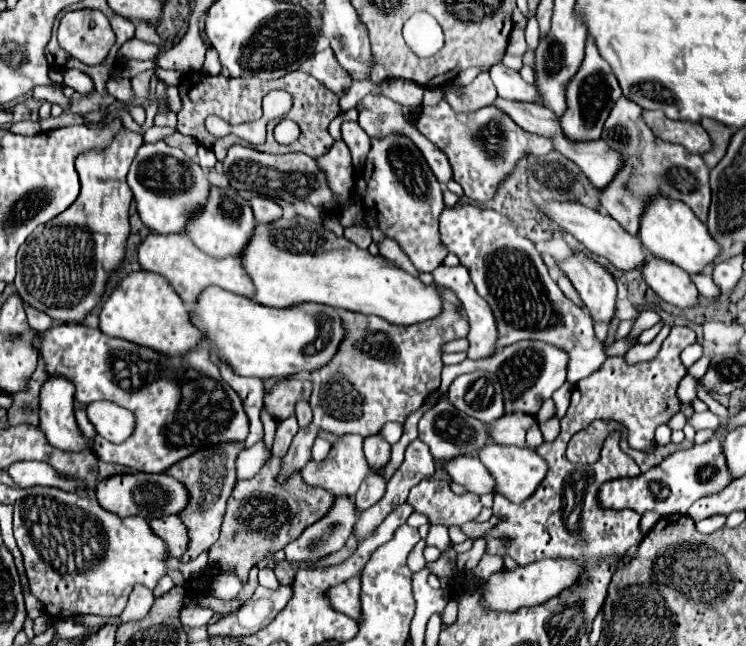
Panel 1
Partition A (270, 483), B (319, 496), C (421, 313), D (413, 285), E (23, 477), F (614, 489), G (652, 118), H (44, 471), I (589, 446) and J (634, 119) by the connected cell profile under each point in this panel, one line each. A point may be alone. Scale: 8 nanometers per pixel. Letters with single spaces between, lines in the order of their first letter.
A B
C D
E H
F
G
I
J

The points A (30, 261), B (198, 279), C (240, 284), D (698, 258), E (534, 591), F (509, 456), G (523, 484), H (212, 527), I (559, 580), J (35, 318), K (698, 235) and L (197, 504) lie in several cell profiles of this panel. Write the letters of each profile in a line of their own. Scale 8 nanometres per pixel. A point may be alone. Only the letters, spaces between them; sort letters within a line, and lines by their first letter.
A
B C
D K
E I
F G
H L
J

